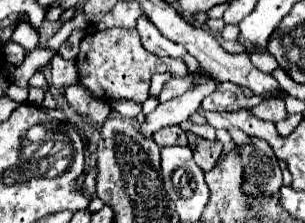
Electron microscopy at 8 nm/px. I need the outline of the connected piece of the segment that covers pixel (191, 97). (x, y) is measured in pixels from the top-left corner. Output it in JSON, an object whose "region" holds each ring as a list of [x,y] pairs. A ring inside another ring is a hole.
{"region":[[[208,77],[208,79],[204,79],[204,83],[196,83],[196,87],[192,91],[188,91],[180,97],[174,97],[166,103],[160,103],[150,115],[146,115],[146,121],[140,125],[142,137],[150,139],[158,129],[186,121],[192,113],[196,113],[202,99],[216,89],[216,85],[218,83],[212,77]]]}

